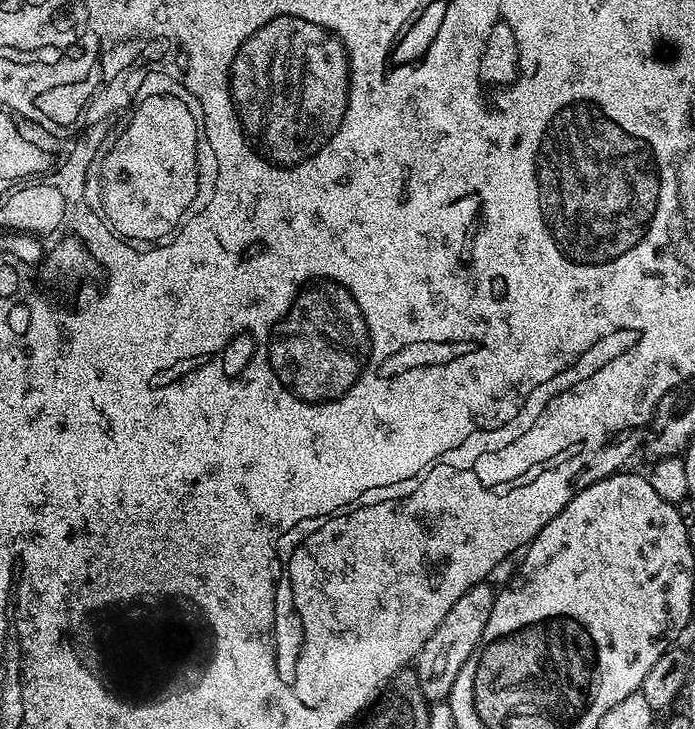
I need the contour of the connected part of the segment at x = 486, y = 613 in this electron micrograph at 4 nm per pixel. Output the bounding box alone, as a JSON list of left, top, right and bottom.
[414,582,497,702]

